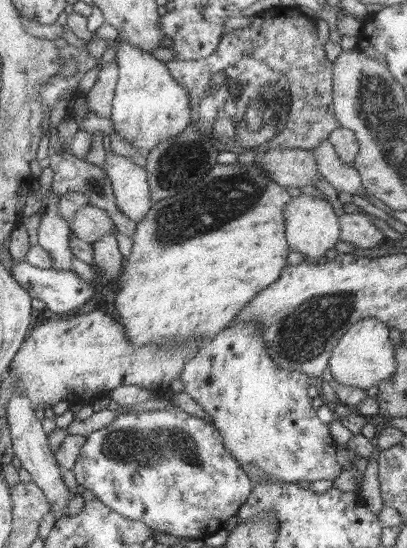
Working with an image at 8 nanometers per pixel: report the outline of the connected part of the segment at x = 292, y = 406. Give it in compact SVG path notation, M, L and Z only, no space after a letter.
M234 321L197 349L194 356L189 356L180 377L184 382L184 392L208 413L213 426L223 435L227 450L238 460L255 486L263 477L294 484L319 479L337 481L342 469L336 461L336 449L328 425L316 417L316 409L308 397L307 389L314 381L306 374L280 369L268 355L267 345L259 323Z

